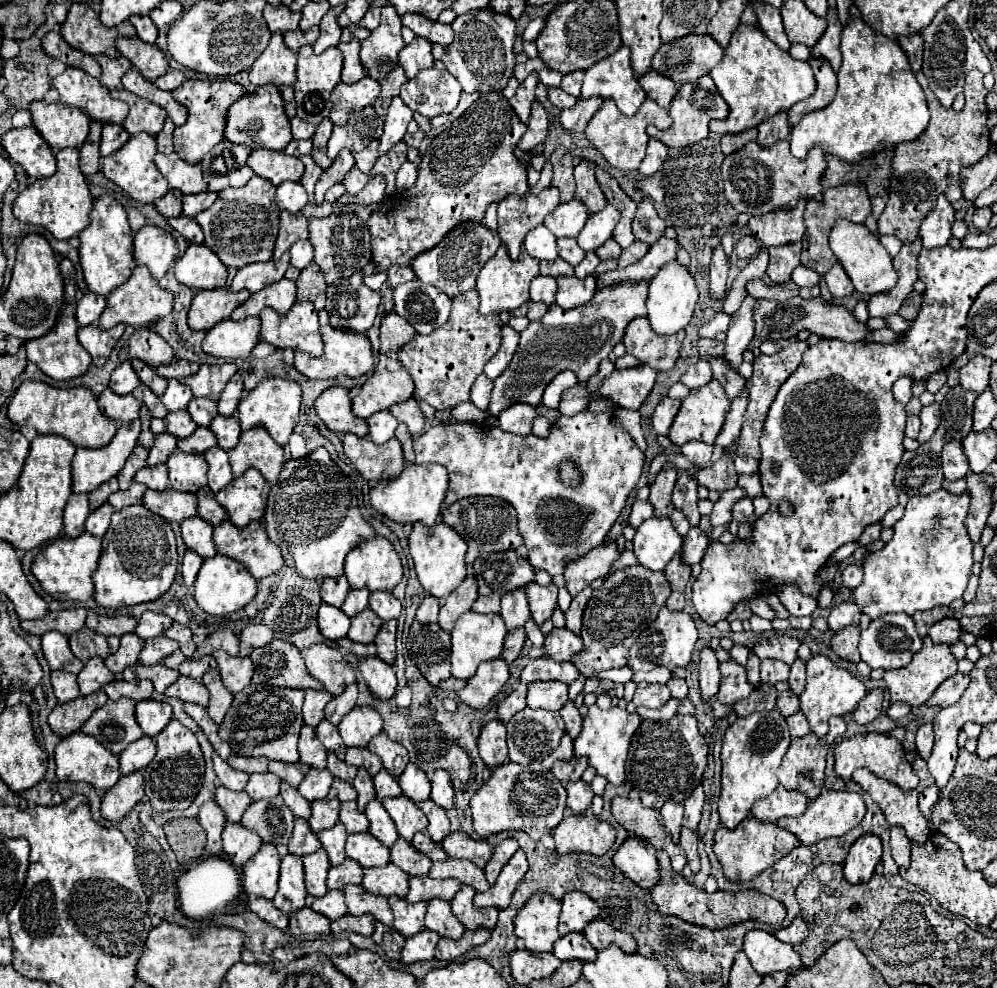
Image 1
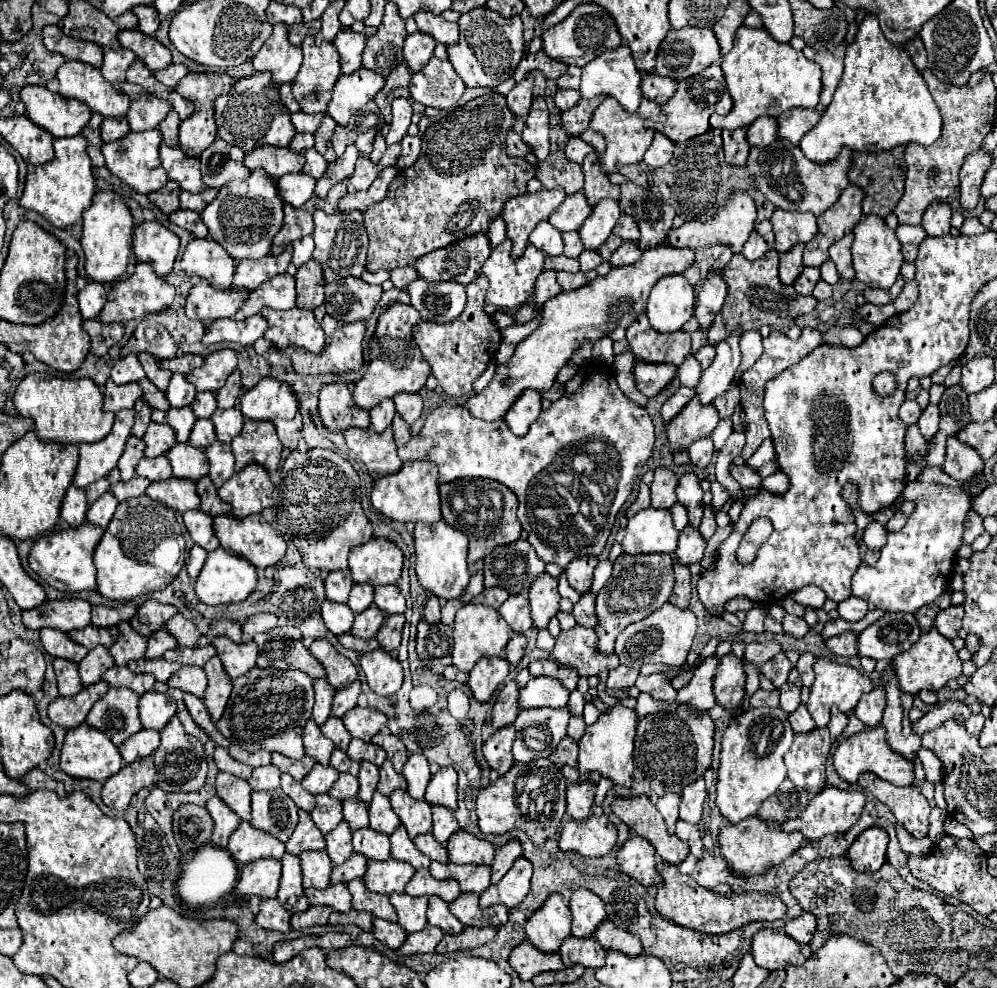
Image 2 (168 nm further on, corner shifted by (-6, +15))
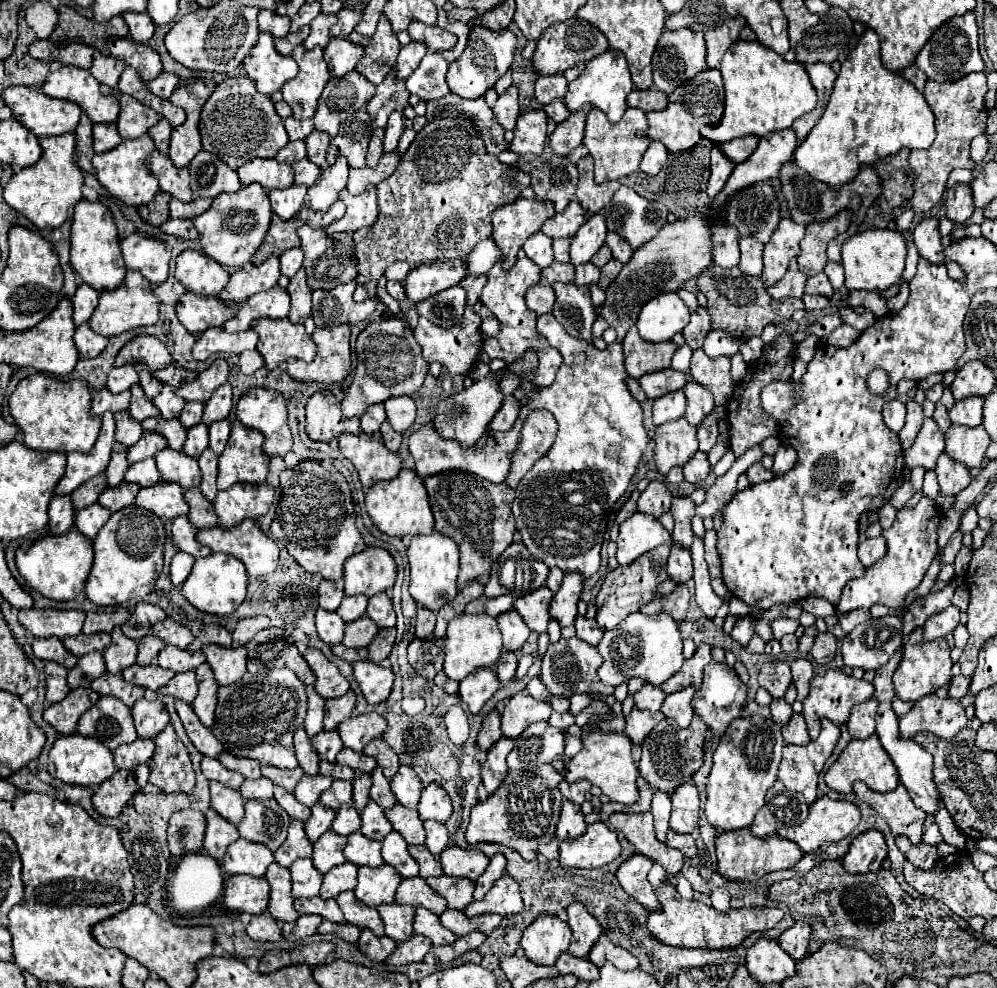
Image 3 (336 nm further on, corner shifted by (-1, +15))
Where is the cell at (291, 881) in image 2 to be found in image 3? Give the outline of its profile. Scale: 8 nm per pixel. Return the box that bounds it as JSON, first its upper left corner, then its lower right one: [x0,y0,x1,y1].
[265,863,299,921]

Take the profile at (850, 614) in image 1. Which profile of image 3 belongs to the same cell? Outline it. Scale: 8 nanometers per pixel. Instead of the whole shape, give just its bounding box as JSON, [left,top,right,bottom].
[839,609,871,633]

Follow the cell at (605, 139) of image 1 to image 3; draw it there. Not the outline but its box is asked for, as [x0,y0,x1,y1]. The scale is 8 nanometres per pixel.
[583,109,649,183]

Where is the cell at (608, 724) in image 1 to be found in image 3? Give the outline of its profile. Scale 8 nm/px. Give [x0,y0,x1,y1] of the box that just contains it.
[563,733,639,805]

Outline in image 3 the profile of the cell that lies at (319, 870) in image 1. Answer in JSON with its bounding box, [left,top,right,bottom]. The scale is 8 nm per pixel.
[289,859,321,897]

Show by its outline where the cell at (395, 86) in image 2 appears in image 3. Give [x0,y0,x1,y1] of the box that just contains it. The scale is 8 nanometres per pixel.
[365,69,409,127]

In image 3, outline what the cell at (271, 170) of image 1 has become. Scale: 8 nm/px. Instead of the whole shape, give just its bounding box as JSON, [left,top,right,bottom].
[237,159,293,189]

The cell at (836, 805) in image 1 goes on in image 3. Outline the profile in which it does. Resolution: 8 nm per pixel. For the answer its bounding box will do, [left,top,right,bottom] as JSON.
[779,795,861,853]

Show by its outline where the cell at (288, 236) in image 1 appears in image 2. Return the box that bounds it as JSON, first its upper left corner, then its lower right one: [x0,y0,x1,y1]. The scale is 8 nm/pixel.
[270,205,314,253]

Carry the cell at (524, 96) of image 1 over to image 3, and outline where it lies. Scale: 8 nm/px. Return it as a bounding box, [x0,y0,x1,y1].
[493,85,519,131]

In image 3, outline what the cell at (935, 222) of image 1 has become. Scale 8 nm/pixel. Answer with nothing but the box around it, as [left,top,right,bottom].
[913,217,943,263]

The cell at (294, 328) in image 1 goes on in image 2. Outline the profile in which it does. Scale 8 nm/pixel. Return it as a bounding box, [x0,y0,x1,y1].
[260,307,324,353]

